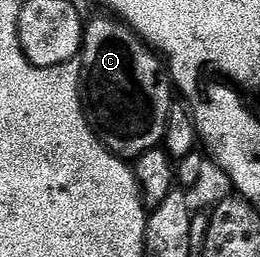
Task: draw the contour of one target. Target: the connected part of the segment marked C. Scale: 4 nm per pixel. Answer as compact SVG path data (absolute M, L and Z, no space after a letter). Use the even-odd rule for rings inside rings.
M106 17L95 18L83 26L83 44L77 58L81 64L79 93L83 100L83 110L87 114L87 122L103 147L118 158L134 160L145 152L163 146L167 121L171 119L173 83L164 59L156 51L118 18Z

